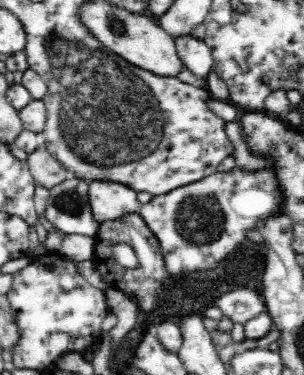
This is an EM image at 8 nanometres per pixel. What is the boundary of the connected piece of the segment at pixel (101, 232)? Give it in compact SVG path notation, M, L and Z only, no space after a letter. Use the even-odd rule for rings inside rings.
M139 213L129 214L120 220L102 222L95 237L95 251L91 261L94 263L96 271L108 280L109 287L123 291L131 300L138 304L140 309L146 312L153 309L156 289L162 285L162 279L168 273L165 268L162 251L159 248L158 239L142 220ZM116 243L128 243L128 245L133 247L139 260L137 268L122 268L116 263L114 254L112 254L112 247Z

